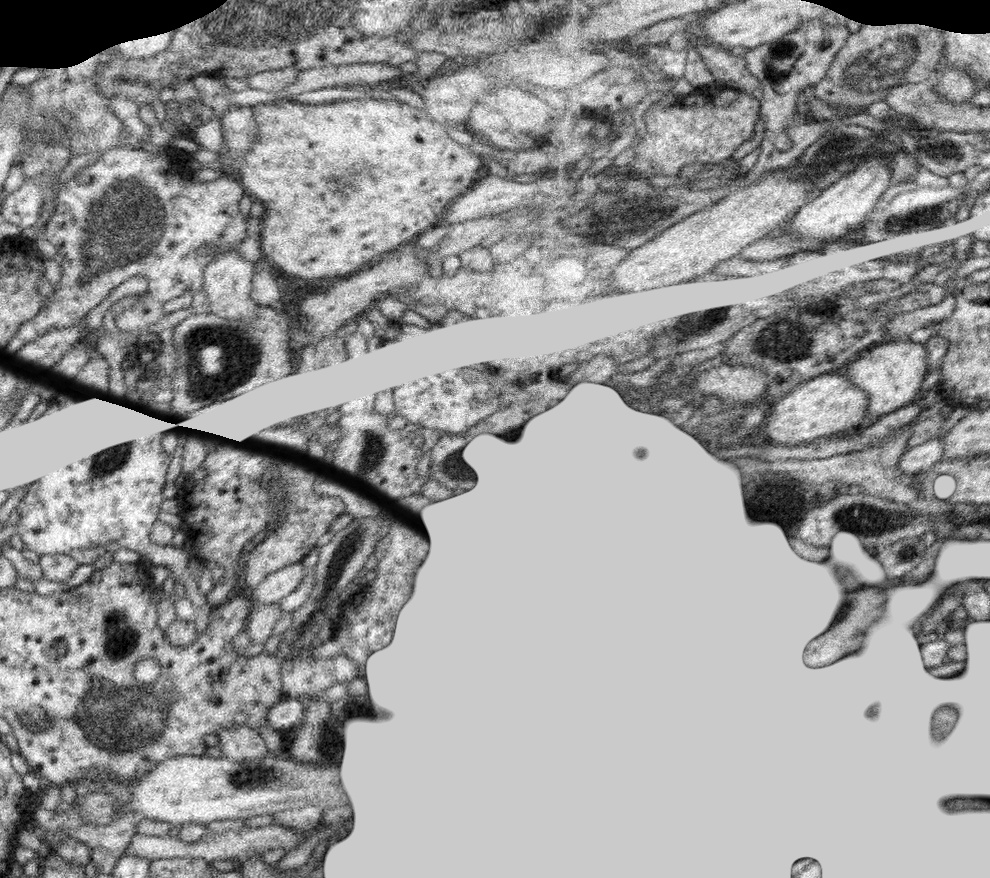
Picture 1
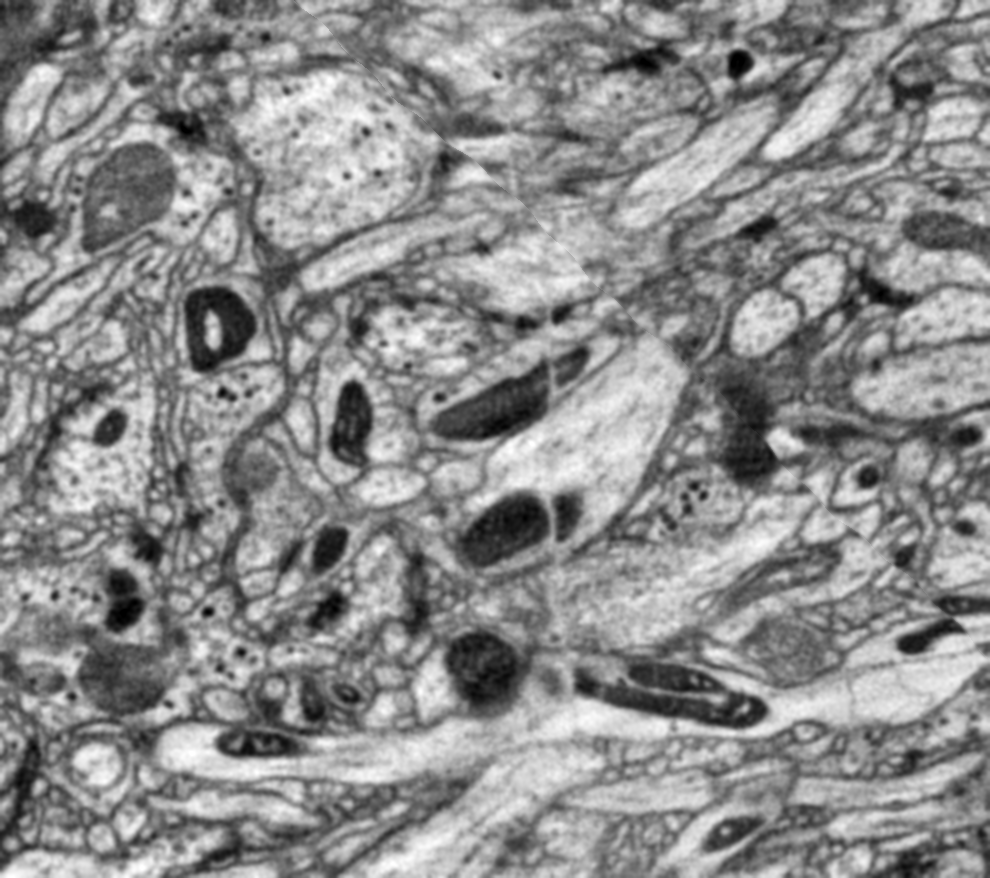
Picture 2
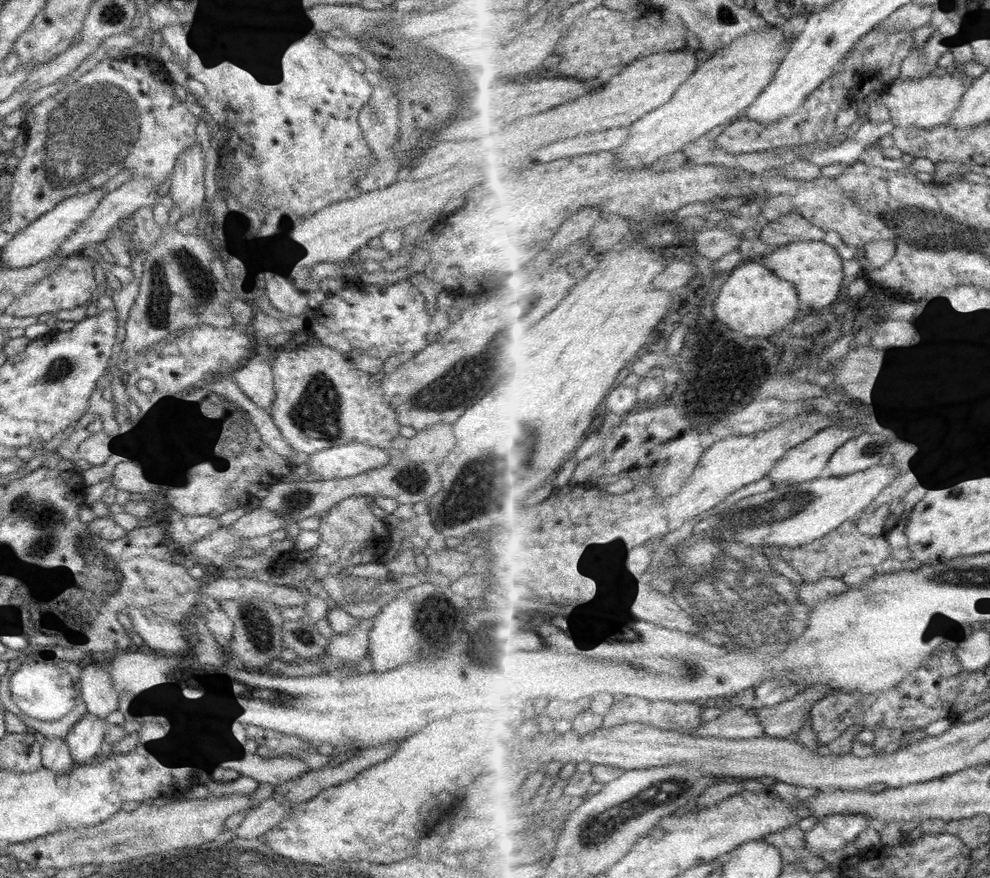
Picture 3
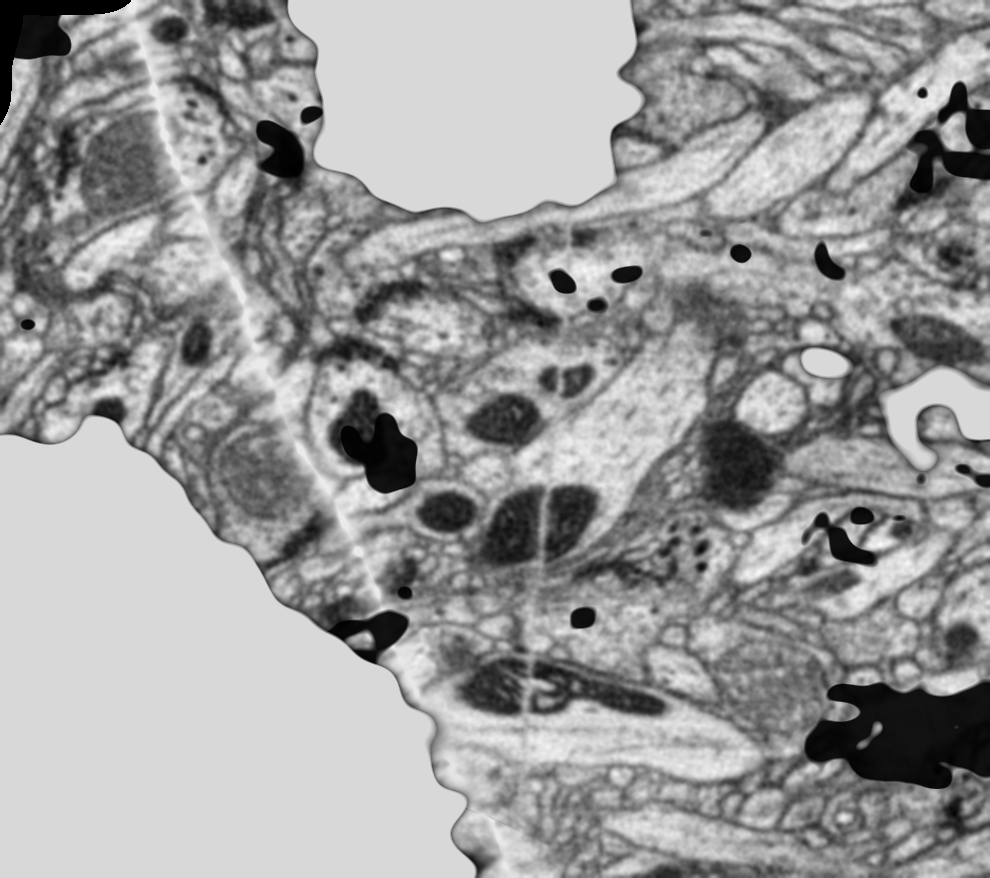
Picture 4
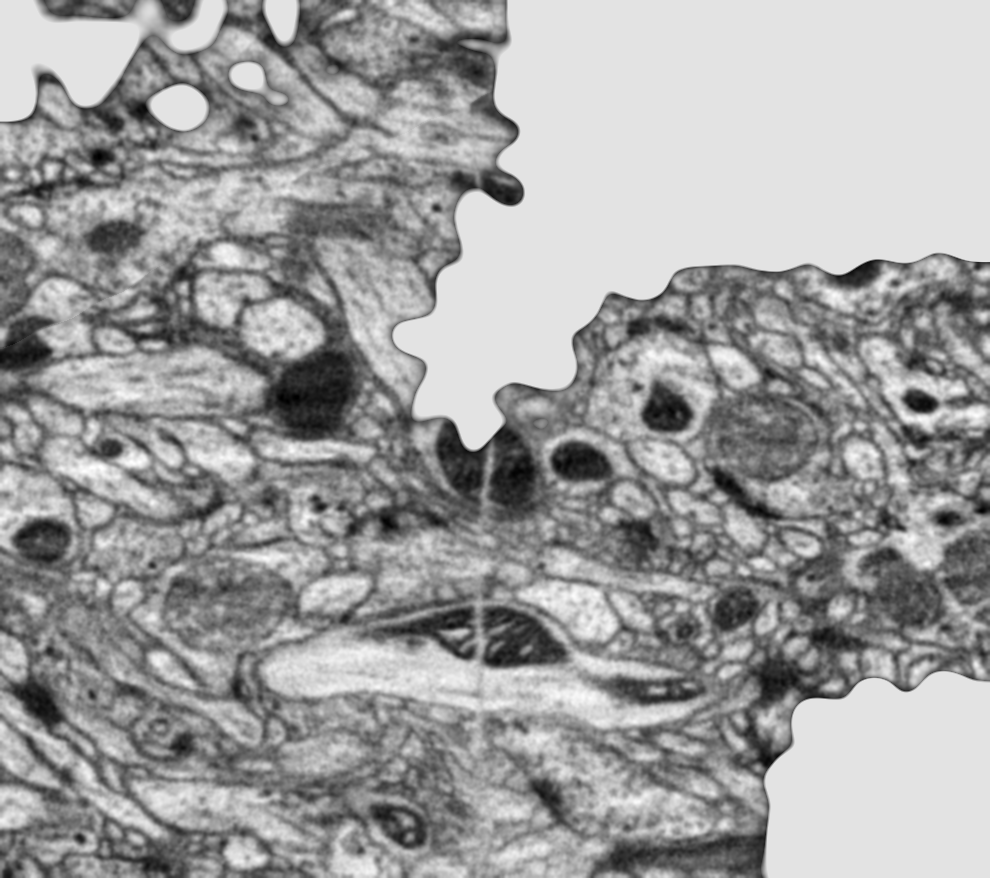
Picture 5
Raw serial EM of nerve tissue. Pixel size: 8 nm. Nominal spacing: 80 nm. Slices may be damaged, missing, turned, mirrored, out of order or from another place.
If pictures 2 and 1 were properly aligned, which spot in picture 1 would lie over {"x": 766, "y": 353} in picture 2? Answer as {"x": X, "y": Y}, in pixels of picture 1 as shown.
{"x": 809, "y": 443}

